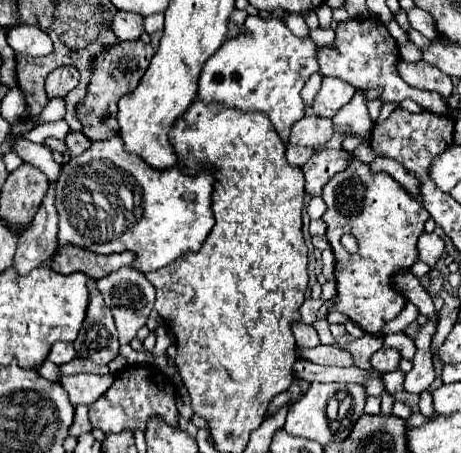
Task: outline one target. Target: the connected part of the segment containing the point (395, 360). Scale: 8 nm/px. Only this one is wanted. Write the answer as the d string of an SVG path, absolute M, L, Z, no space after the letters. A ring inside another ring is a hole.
M382 347L380 351L376 351L372 357L370 357L370 363L376 371L380 373L388 373L388 371L396 371L398 365L400 365L400 353L398 349L390 349L390 347Z

